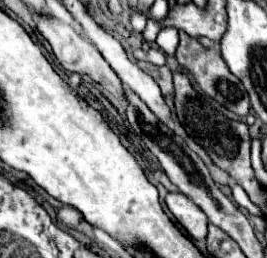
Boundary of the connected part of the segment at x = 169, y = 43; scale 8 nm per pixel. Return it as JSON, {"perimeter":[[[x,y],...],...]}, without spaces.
{"perimeter":[[[170,28],[160,30],[158,36],[156,36],[156,44],[158,44],[158,48],[162,52],[166,52],[168,56],[174,56],[174,52],[176,52],[179,44],[179,31],[170,30]]]}

